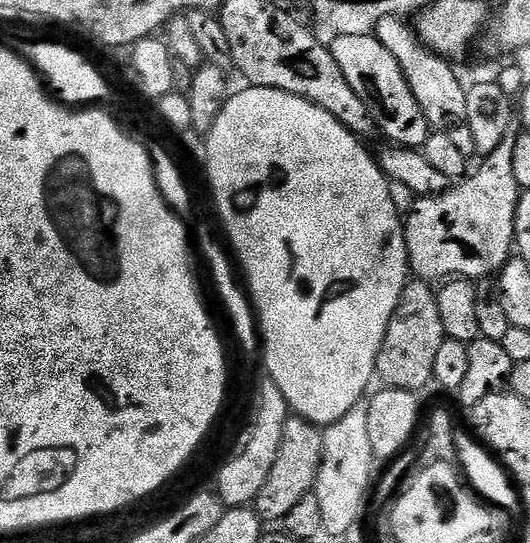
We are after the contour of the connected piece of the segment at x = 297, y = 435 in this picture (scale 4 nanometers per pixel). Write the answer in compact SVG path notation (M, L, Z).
M289 417L286 429L282 429L282 441L278 449L274 469L270 469L270 477L266 477L266 485L257 494L254 510L261 520L268 525L279 524L302 501L302 497L313 494L316 490L316 478L324 456L324 433L317 424L309 419Z

